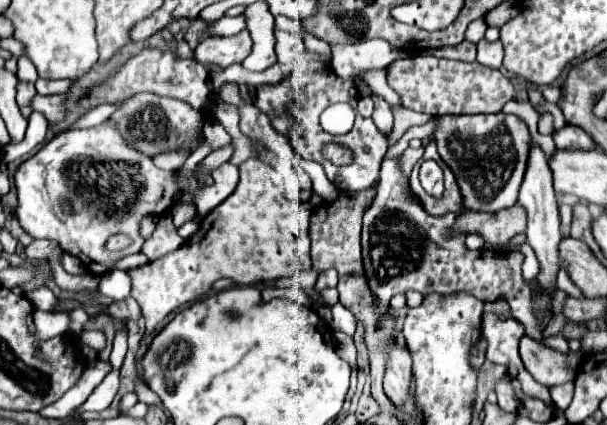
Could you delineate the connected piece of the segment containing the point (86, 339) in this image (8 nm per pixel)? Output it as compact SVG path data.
M82 331L80 333L80 341L84 345L88 345L90 349L94 349L96 353L106 349L106 335L102 331Z

